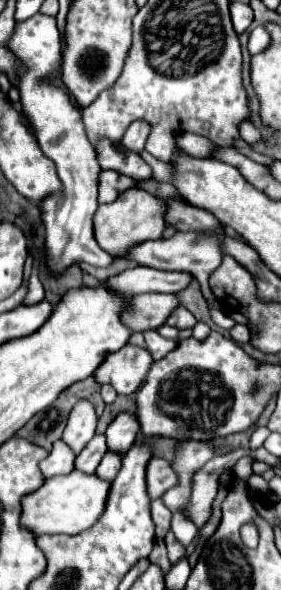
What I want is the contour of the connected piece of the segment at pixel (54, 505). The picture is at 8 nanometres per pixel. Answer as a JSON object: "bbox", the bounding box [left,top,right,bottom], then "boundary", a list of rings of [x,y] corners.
{"bbox":[21,470,111,534],"boundary":[[[73,470],[65,476],[55,476],[51,480],[45,480],[45,484],[27,494],[23,504],[23,516],[21,522],[29,530],[39,534],[79,534],[87,528],[91,528],[101,514],[105,512],[107,496],[109,496],[111,482],[99,478],[97,474],[85,474],[81,470]]]}

